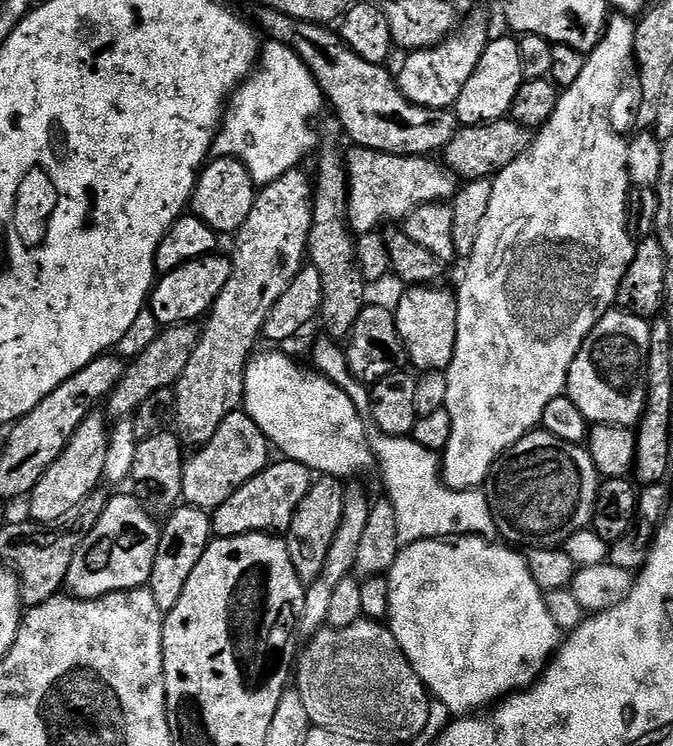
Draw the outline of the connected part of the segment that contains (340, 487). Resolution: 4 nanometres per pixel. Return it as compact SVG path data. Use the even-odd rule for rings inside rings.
M321 475L313 479L306 498L302 498L290 522L286 533L290 562L294 562L294 570L306 586L319 577L326 563L327 551L330 550L331 542L334 541L339 522L342 520L345 489L345 481L339 476Z

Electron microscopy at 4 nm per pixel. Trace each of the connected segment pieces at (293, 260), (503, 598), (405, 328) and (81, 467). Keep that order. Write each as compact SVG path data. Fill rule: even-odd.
M293 170L282 174L274 182L261 187L256 194L256 201L250 210L250 218L235 233L236 249L230 252L232 273L222 286L222 294L218 294L210 311L200 328L200 337L194 346L194 354L190 354L190 362L186 362L186 370L182 370L182 378L174 385L175 419L174 424L180 427L178 436L185 445L203 446L214 438L218 426L224 419L237 411L244 403L244 379L248 362L257 351L256 339L261 339L264 323L272 312L272 307L282 298L282 294L290 287L296 275L306 264L308 251L308 235L312 229L312 197L314 184L301 170Z
M458 536L447 540L419 540L417 544L401 547L392 564L392 569L386 573L389 584L389 608L386 624L392 629L394 638L398 640L398 645L405 652L414 674L418 674L418 678L428 689L429 697L435 703L437 700L446 711L453 712L451 715L456 718L479 713L511 693L531 688L540 679L544 669L548 667L548 661L552 659L556 649L562 643L560 627L554 622L554 618L550 618L545 593L541 592L540 587L534 582L528 569L527 559L515 547L505 546L503 543L500 543L501 545L492 543L496 542L483 536ZM452 671L460 672L457 674L456 680L436 680L436 676L442 675L443 672Z
M412 286L400 296L400 301L394 304L396 329L400 335L400 343L404 345L404 355L407 363L417 368L416 372L443 373L454 358L454 342L458 334L458 310L456 309L456 292L440 288L441 286Z
M93 414L80 423L78 430L74 430L64 453L54 462L54 466L50 466L50 470L46 470L46 474L42 474L32 492L28 493L27 515L36 523L56 523L62 518L62 514L70 514L74 506L78 506L87 496L97 491L99 484L96 483L104 480L103 467L106 465L110 424L103 415L101 416Z

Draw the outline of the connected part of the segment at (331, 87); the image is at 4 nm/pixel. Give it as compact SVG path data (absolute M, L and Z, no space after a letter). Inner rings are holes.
M257 8L255 23L259 31L268 40L277 40L290 46L290 50L302 58L355 147L395 156L428 156L439 153L456 133L458 121L455 111L423 108L407 100L400 93L397 77L384 64L358 58L358 54L346 46L339 31L323 24L295 20L273 8Z

